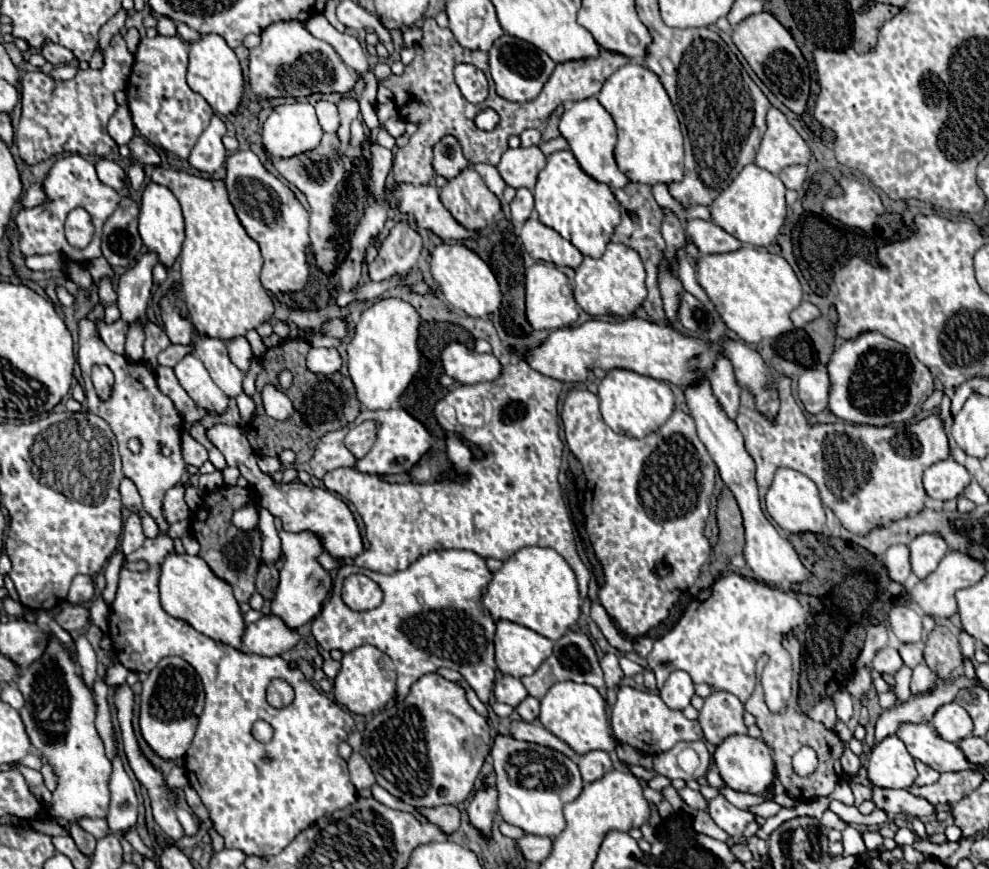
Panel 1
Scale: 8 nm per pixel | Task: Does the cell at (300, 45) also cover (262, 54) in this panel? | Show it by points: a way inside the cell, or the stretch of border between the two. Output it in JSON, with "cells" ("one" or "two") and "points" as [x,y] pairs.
{"cells":"one","points":[[281,43]]}

